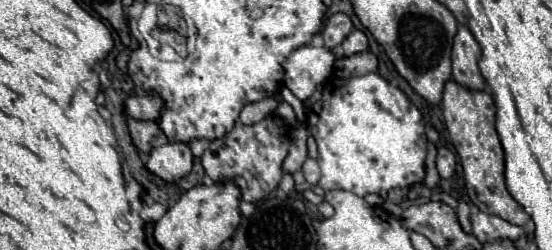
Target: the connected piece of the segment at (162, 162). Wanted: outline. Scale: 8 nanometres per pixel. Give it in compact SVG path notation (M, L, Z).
M166 142L152 148L146 162L148 170L166 182L178 182L192 170L192 152L188 142Z

